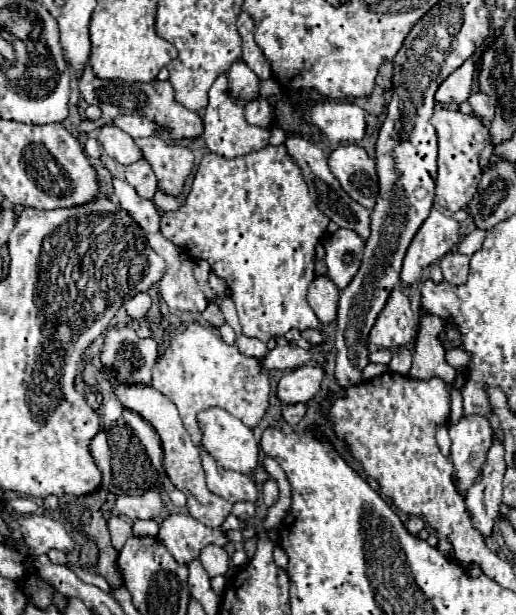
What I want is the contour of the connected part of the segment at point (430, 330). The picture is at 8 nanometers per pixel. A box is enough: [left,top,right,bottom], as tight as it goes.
[410,311,456,385]

